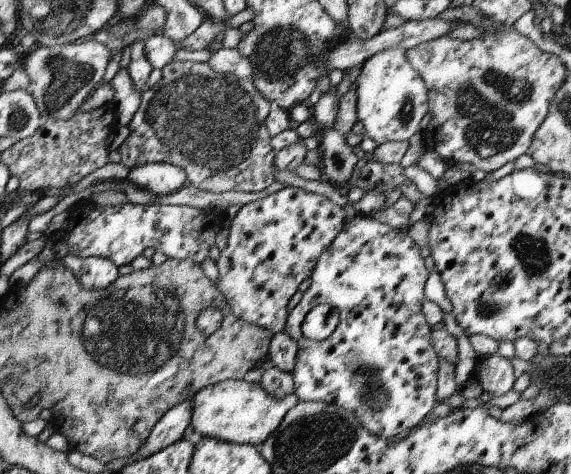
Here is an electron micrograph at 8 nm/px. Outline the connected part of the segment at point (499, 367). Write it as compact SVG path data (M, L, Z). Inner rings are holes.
M497 353L487 357L481 363L481 367L475 369L475 375L477 375L479 385L483 387L483 391L493 393L495 397L505 395L507 391L511 391L513 381L517 379L517 377L513 377L513 369L511 369L509 359L501 357Z

